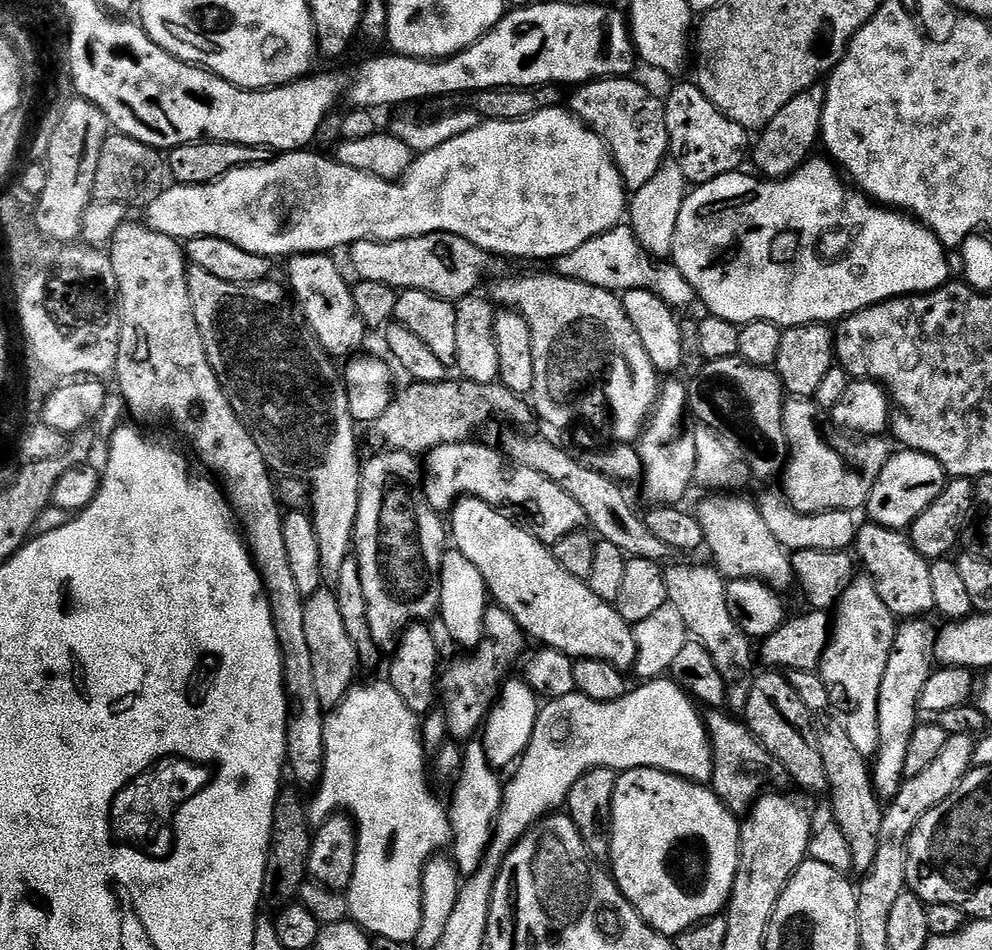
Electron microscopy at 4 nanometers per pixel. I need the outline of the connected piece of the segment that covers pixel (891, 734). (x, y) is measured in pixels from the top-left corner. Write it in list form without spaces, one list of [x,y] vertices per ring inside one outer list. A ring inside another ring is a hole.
[[[913,617],[899,625],[890,665],[891,684],[884,686],[883,696],[879,698],[876,742],[880,750],[878,762],[874,764],[874,784],[877,791],[884,796],[898,792],[905,779],[904,770],[910,762],[912,736],[918,727],[918,702],[920,700],[921,703],[936,666],[939,631],[926,620],[928,619]]]

